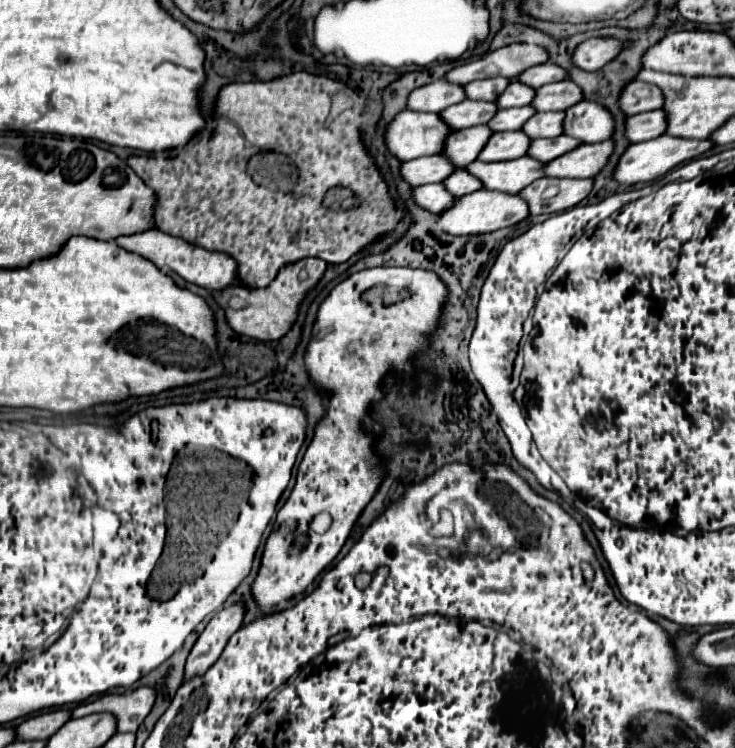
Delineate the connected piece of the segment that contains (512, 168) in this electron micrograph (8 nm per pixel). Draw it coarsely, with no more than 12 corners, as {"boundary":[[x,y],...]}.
{"boundary":[[533,156],[479,162],[467,172],[485,188],[519,194],[543,178],[545,162]]}

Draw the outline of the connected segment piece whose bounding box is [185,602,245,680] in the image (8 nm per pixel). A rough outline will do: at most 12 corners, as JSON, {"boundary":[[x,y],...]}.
{"boundary":[[245,604],[209,620],[187,658],[185,680],[215,664],[241,628]]}

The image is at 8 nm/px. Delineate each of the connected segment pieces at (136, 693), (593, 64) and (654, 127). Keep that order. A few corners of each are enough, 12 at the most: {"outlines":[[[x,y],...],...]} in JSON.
{"outlines":[[[141,686],[103,694],[73,708],[73,718],[109,712],[117,732],[137,732],[157,692]],[[613,36],[589,38],[573,60],[587,72],[601,70],[623,48]],[[665,110],[641,112],[627,120],[631,142],[665,134]]]}

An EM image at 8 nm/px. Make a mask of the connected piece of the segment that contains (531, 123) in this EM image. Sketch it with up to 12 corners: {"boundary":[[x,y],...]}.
{"boundary":[[539,112],[523,132],[535,138],[563,134],[563,112]]}

